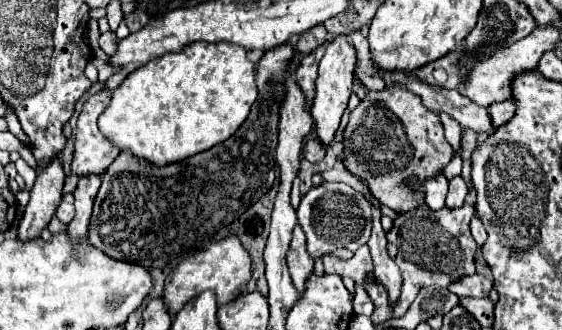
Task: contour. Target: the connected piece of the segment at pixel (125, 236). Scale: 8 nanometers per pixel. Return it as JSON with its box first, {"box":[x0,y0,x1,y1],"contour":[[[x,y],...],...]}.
{"box":[88,44,294,268],"contour":[[[282,44],[280,48],[268,50],[262,56],[262,60],[256,64],[256,84],[260,92],[256,98],[256,104],[252,106],[250,116],[236,130],[236,134],[216,144],[216,148],[210,148],[206,152],[194,154],[190,158],[184,158],[166,166],[154,166],[134,156],[130,150],[120,152],[118,158],[100,176],[102,186],[94,200],[88,242],[100,248],[110,258],[134,262],[144,268],[164,268],[170,262],[186,260],[188,256],[192,256],[192,252],[206,248],[218,230],[232,224],[232,220],[242,216],[256,200],[260,200],[260,196],[264,196],[274,184],[278,110],[284,100],[284,76],[286,76],[286,68],[288,68],[288,60],[292,58],[292,52],[294,52],[292,46]]]}

